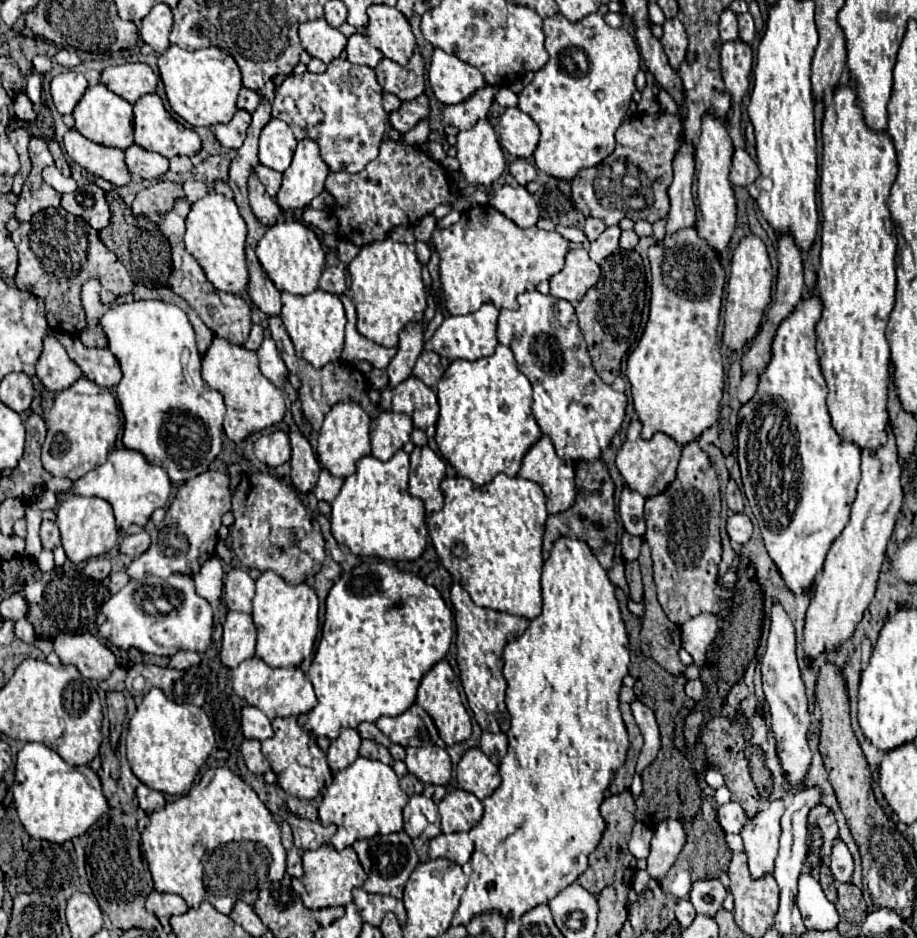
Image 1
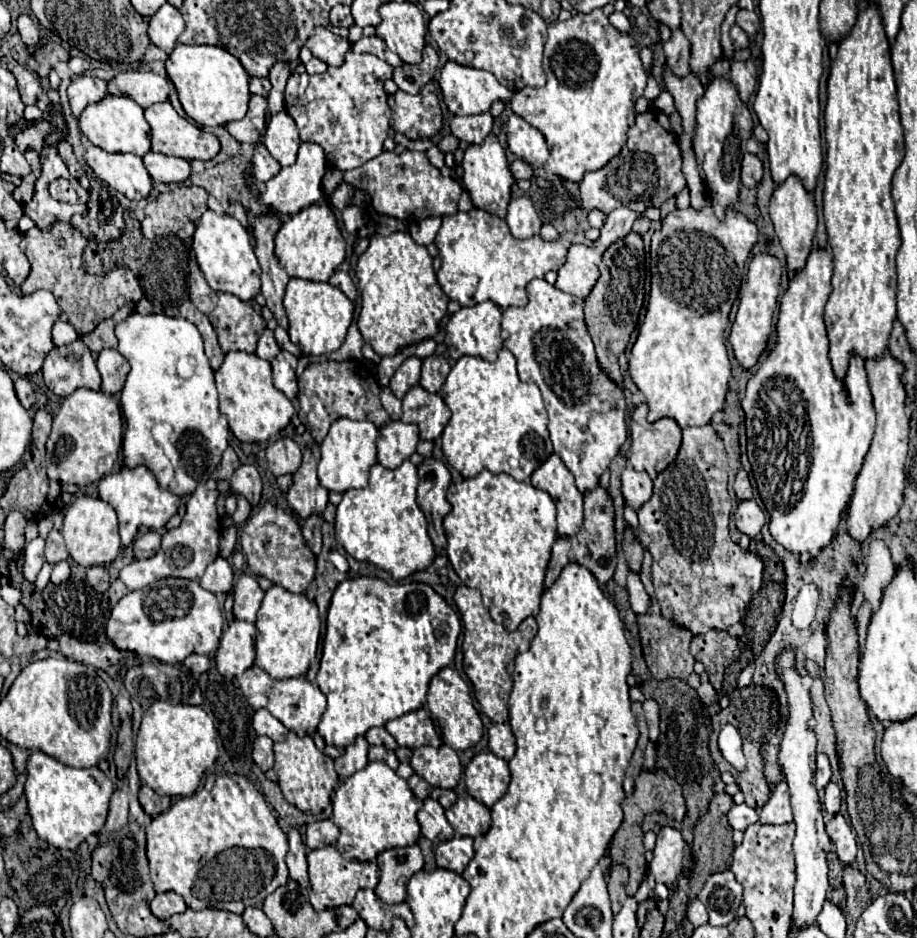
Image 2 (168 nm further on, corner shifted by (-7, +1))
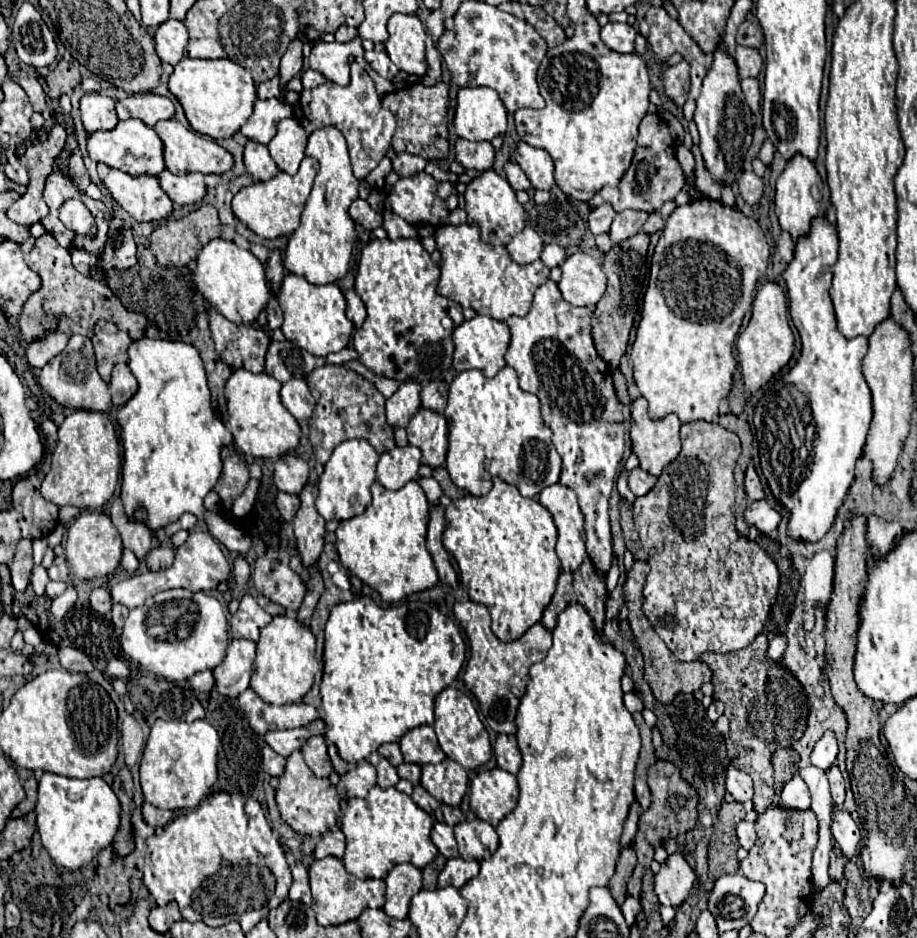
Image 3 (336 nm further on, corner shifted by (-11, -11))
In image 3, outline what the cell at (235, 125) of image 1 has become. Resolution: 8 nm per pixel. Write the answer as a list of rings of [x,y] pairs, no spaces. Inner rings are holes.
[[[276,97],[266,101],[258,99],[254,103],[252,117],[246,121],[246,125],[242,125],[240,133],[250,141],[268,145],[268,141],[276,133],[278,123],[286,117],[292,117],[292,107],[288,103],[280,103]]]

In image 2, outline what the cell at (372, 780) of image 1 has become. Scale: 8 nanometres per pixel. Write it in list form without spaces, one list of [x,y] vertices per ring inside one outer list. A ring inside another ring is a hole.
[[[372,761],[362,771],[348,777],[336,789],[332,807],[332,821],[340,827],[336,849],[348,861],[376,861],[378,853],[392,847],[414,845],[420,837],[416,813],[422,809],[422,801],[410,791],[408,781],[400,779],[396,771],[382,761]]]

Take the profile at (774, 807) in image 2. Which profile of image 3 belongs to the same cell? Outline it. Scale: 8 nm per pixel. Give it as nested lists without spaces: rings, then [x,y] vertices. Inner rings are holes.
[[[798,773],[784,785],[776,805],[782,811],[806,811],[806,809],[810,809],[810,791]]]

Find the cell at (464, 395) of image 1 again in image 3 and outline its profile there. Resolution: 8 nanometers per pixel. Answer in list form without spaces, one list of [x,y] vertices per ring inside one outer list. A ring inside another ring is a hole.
[[[504,367],[496,377],[484,377],[478,369],[468,369],[456,375],[448,389],[448,405],[444,411],[448,421],[448,455],[446,469],[456,487],[466,489],[468,493],[480,497],[492,489],[492,479],[500,477],[506,483],[518,487],[522,497],[536,497],[546,485],[552,485],[560,479],[562,459],[552,445],[552,431],[542,421],[540,401],[536,395],[526,393],[518,385],[516,371],[512,367]]]

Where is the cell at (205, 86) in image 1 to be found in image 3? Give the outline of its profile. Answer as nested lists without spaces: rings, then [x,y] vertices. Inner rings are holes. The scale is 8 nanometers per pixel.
[[[184,57],[170,75],[170,93],[180,101],[186,111],[186,119],[192,129],[212,139],[228,139],[240,131],[240,127],[252,115],[256,101],[256,85],[250,71],[242,69],[230,59],[190,59]]]

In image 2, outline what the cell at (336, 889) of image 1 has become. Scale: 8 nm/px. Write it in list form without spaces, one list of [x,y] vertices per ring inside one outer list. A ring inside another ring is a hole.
[[[326,845],[322,849],[314,849],[308,853],[308,873],[312,894],[310,903],[316,911],[328,907],[352,905],[354,895],[360,889],[374,889],[379,881],[379,867],[370,861],[346,861],[334,845]]]

